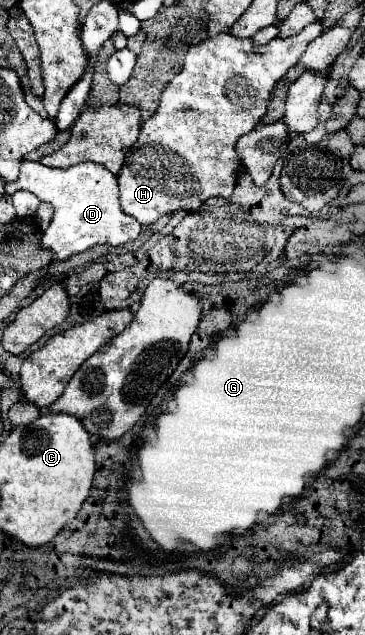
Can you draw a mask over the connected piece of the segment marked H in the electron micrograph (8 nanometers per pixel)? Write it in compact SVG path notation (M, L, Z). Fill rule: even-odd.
M315 21L299 35L287 39L275 37L263 47L255 47L251 39L235 39L231 33L207 37L203 43L191 47L185 55L181 73L175 75L161 93L159 109L147 121L143 121L139 141L127 153L125 165L117 175L123 211L135 217L141 225L151 225L163 213L173 213L179 209L197 211L209 197L231 197L241 169L241 161L235 151L237 139L249 133L261 121L261 117L267 113L275 83L299 63L305 47L321 33L323 25L321 21Z

